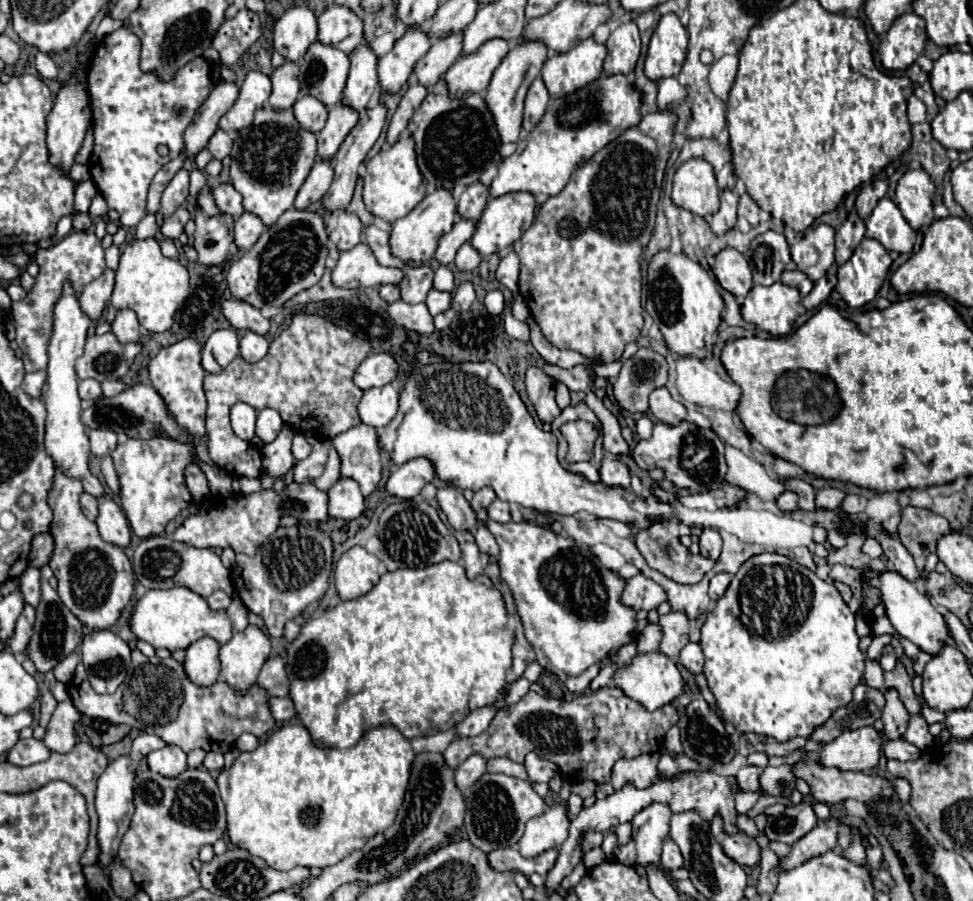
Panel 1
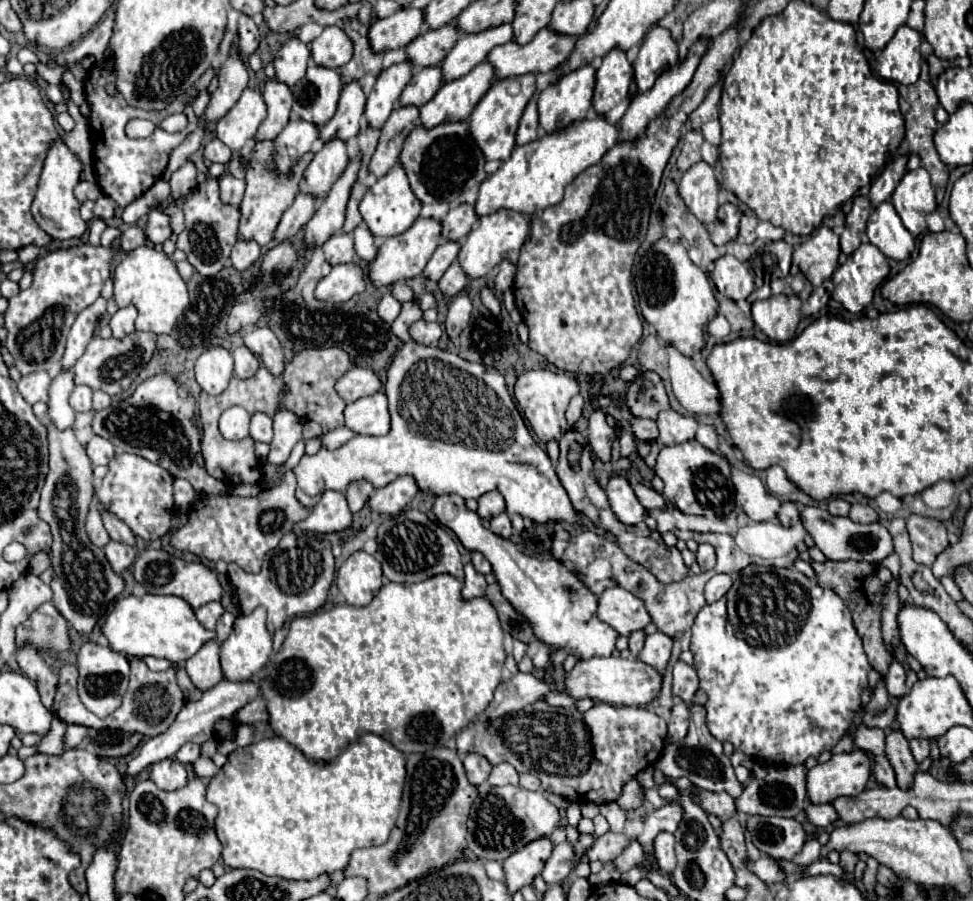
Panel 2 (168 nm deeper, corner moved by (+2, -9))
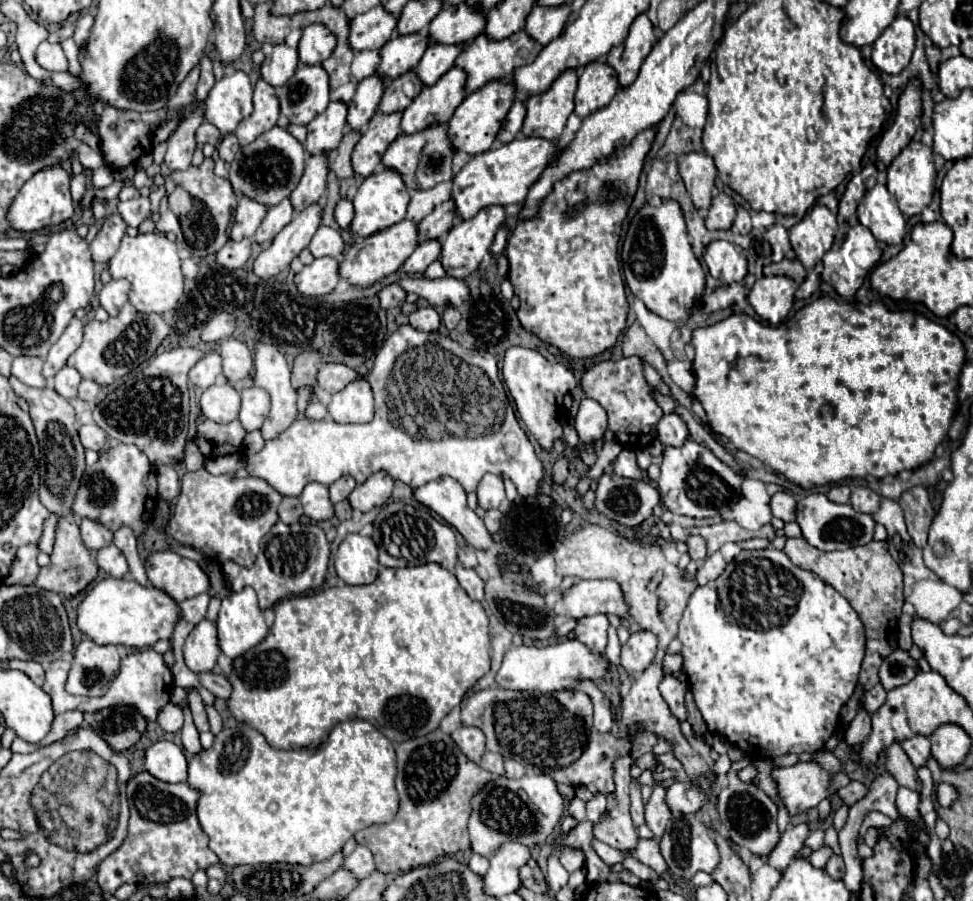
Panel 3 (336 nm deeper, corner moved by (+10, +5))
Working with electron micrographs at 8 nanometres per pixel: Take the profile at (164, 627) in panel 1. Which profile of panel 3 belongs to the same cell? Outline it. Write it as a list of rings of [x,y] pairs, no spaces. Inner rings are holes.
[[[105,578],[97,582],[87,592],[77,610],[77,626],[85,636],[89,636],[97,644],[123,644],[131,648],[149,648],[157,640],[171,640],[177,620],[181,620],[181,608],[165,590],[155,586],[141,586],[133,578]]]

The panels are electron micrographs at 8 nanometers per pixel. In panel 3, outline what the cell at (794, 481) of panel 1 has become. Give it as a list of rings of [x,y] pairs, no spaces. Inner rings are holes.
[[[813,492],[797,502],[797,524],[803,530],[803,538],[819,550],[845,550],[853,546],[863,546],[873,540],[873,518],[871,514],[855,512],[849,504],[835,504],[827,500],[825,494]]]

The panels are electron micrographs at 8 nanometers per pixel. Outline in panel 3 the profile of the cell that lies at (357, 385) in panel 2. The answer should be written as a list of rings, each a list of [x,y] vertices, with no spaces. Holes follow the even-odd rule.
[[[337,362],[323,364],[319,368],[319,374],[317,374],[319,388],[323,388],[323,390],[327,390],[331,394],[339,392],[347,384],[351,384],[355,378],[357,378],[357,370],[355,368],[351,368],[347,364],[337,364]]]

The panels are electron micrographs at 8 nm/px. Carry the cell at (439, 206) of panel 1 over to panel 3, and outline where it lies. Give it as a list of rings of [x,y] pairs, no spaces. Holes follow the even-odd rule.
[[[409,218],[385,228],[385,230],[379,230],[367,238],[361,238],[357,240],[349,252],[345,254],[345,260],[341,262],[339,266],[339,274],[341,278],[347,278],[351,284],[355,286],[371,286],[375,284],[377,280],[393,274],[399,270],[399,266],[403,266],[403,262],[411,256],[411,252],[417,248],[417,224]]]

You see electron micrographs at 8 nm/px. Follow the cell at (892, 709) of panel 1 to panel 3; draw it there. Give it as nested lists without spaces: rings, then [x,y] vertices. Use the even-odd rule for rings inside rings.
[[[893,742],[885,750],[885,756],[887,756],[885,768],[899,782],[899,786],[905,786],[905,788],[921,792],[921,780],[919,780],[919,776],[915,772],[915,766],[909,760],[909,756],[905,756],[905,750],[901,748],[901,744]]]

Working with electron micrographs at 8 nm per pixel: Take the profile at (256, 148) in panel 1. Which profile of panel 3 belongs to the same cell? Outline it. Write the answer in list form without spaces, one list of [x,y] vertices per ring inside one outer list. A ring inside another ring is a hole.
[[[239,196],[239,206],[235,212],[235,222],[231,228],[231,240],[241,240],[241,238],[251,238],[255,230],[259,228],[261,220],[267,214],[265,204],[257,204],[255,200],[249,200],[249,196]]]

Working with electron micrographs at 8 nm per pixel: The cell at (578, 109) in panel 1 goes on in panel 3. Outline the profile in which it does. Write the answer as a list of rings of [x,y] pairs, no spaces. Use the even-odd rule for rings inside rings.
[[[515,138],[509,144],[503,144],[497,150],[487,150],[477,154],[465,168],[453,178],[453,200],[461,218],[473,218],[481,208],[491,204],[521,204],[525,202],[529,188],[541,178],[545,168],[561,154],[561,148],[555,140],[545,138]]]

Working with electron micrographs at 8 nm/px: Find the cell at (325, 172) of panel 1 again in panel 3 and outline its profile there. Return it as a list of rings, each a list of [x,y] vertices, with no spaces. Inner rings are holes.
[[[289,198],[281,200],[281,204],[275,204],[267,210],[267,216],[263,218],[261,226],[257,228],[257,234],[255,234],[255,240],[261,244],[261,246],[267,246],[271,244],[271,240],[277,236],[277,232],[289,224],[291,216],[293,216],[293,204]]]

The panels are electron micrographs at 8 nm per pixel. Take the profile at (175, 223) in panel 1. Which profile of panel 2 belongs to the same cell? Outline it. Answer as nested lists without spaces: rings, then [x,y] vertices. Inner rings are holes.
[[[157,208],[149,210],[147,222],[145,222],[145,238],[153,244],[163,244],[169,236],[171,236],[169,218],[163,212],[159,212]]]

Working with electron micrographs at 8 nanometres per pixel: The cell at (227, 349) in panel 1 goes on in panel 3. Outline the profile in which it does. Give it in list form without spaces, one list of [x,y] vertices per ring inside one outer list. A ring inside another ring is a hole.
[[[207,352],[189,372],[189,380],[199,388],[209,388],[221,374],[221,356],[217,352]]]

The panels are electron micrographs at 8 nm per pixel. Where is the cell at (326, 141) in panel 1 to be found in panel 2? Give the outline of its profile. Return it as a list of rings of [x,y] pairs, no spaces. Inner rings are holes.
[[[333,140],[323,144],[323,148],[315,154],[311,164],[305,168],[303,178],[299,182],[299,190],[317,200],[325,198],[331,186],[347,168],[347,148],[345,142]]]

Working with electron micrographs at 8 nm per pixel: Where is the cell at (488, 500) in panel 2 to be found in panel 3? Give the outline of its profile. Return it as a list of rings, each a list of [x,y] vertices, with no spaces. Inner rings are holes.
[[[485,474],[477,486],[477,498],[479,498],[479,506],[483,510],[499,508],[501,502],[505,500],[503,480],[495,474]]]

